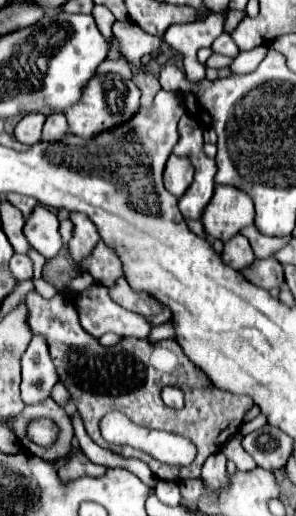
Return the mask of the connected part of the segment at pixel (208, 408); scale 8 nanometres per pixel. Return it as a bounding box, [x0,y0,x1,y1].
[26,290,254,484]

